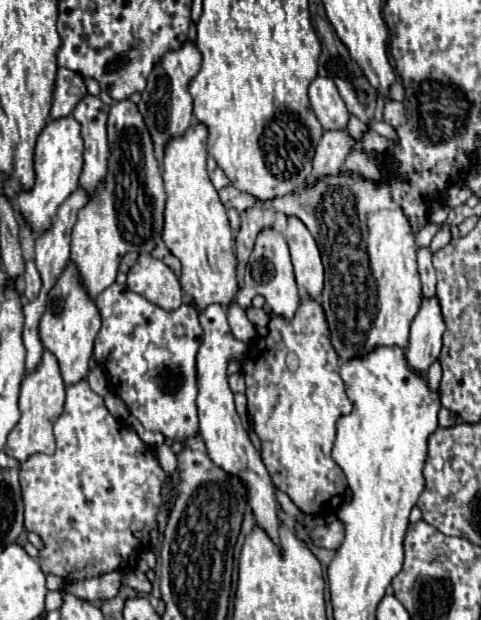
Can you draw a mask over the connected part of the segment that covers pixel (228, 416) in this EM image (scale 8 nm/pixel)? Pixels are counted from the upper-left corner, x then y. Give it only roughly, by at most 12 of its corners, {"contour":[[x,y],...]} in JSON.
{"contour":[[222,305],[198,309],[200,435],[244,479],[256,525],[278,543],[278,501],[226,379],[246,345]]}

